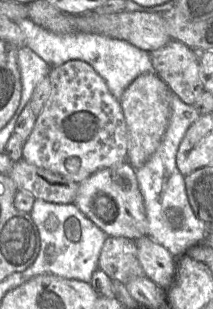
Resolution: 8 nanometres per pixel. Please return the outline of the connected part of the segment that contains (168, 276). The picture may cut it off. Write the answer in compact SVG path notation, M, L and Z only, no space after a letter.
M149 236L135 241L144 275L167 291L173 284L173 255Z

